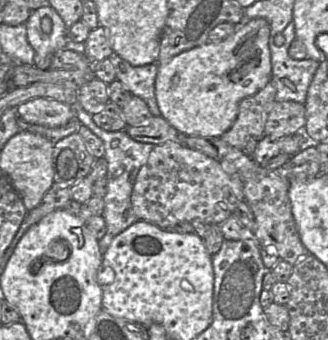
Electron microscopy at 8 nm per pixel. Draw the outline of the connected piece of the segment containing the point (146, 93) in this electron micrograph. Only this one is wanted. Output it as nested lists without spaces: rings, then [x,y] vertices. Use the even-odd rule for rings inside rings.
[[[114,51],[109,56],[109,59],[115,67],[116,80],[120,81],[133,95],[143,99],[154,117],[161,116],[155,95],[158,64],[151,63],[143,66],[133,66]]]

